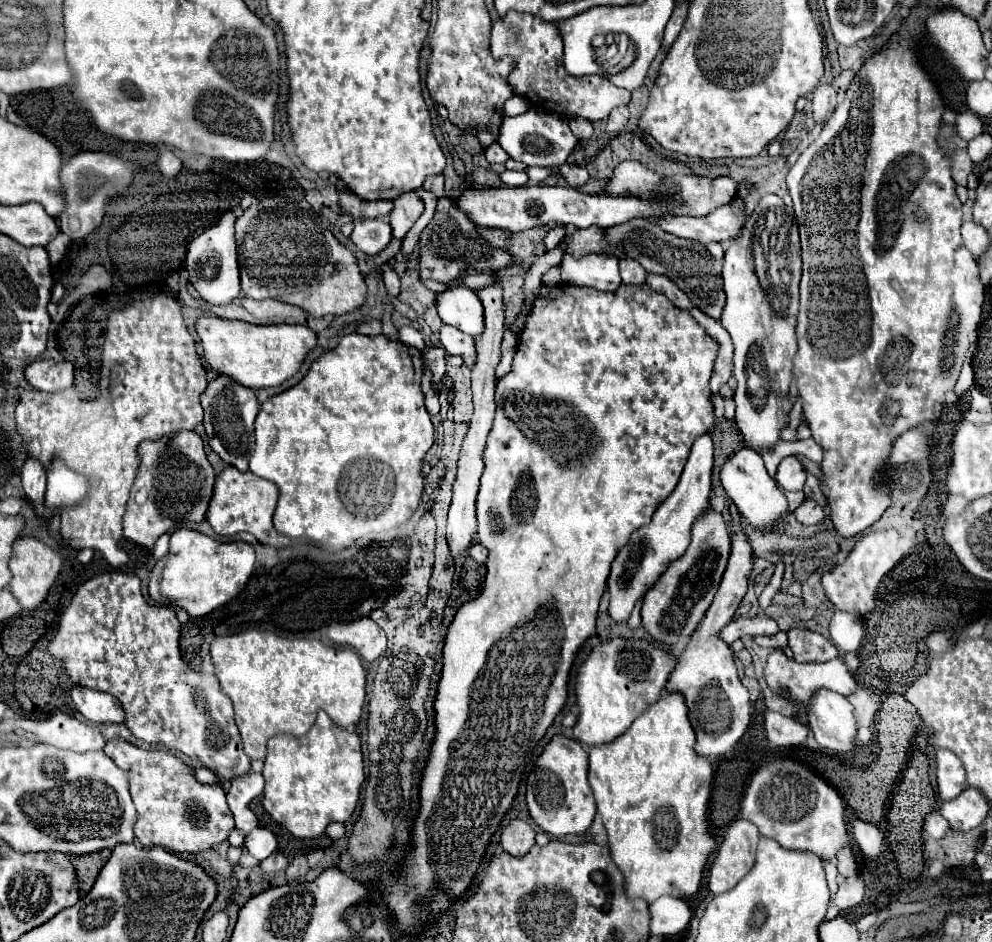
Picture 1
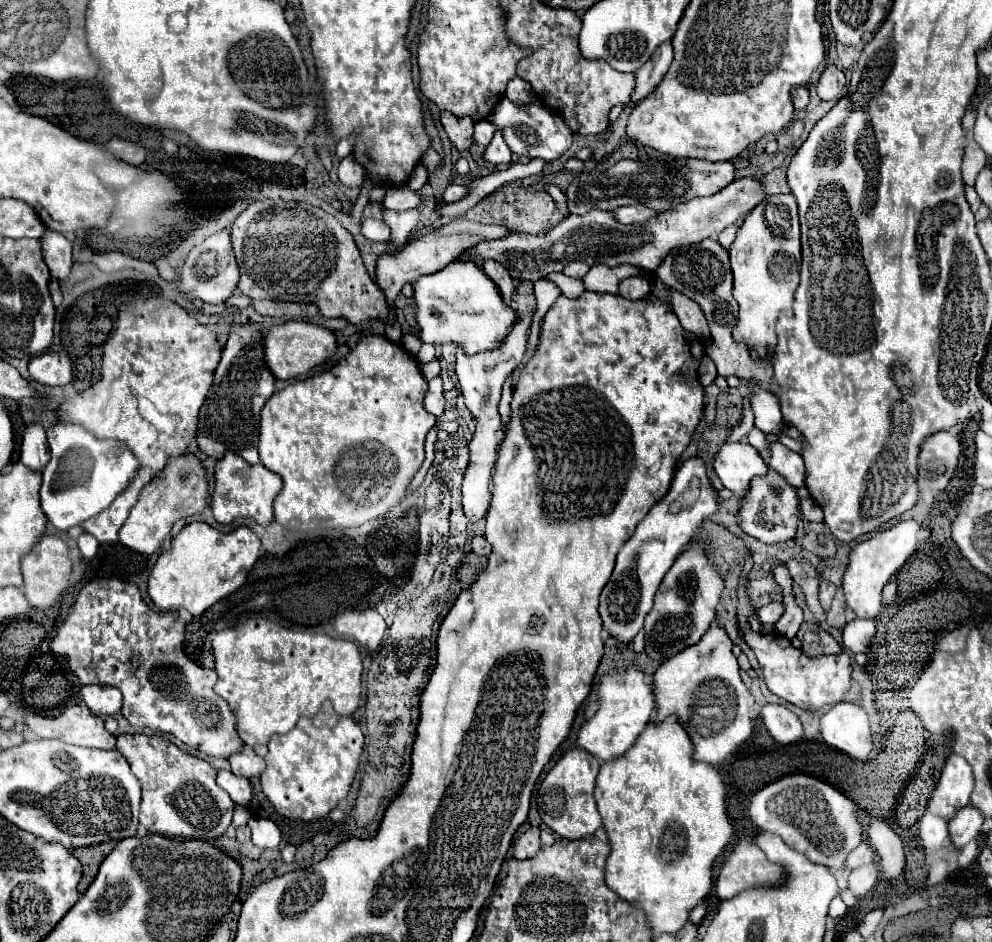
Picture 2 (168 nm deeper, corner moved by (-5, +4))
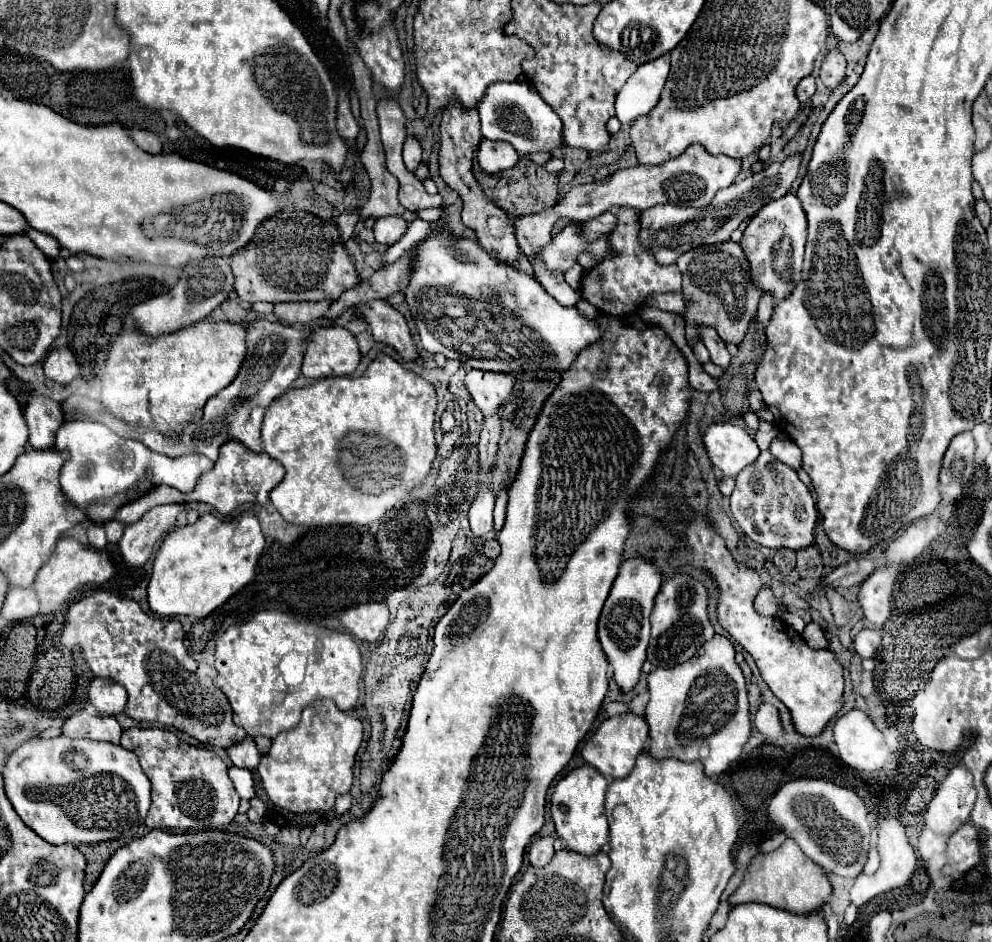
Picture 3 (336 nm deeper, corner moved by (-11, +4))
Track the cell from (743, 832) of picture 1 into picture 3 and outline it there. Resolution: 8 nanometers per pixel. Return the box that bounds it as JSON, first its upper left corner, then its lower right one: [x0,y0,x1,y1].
[729,839,833,915]

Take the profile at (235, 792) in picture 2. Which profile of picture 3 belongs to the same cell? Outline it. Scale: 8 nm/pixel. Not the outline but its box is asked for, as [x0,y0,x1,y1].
[229,767,255,799]

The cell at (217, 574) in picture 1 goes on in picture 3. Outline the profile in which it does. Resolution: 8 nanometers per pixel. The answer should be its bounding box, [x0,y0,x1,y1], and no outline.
[147,511,265,617]

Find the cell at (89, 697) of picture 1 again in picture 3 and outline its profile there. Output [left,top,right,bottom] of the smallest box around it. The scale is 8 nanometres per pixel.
[89,677,127,715]

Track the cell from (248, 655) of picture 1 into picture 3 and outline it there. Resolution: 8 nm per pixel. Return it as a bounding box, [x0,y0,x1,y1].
[213,609,361,739]

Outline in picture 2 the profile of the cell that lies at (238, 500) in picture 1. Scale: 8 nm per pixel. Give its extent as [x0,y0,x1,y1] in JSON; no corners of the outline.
[211,453,283,527]

